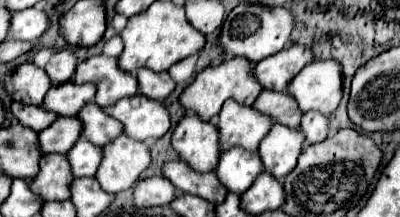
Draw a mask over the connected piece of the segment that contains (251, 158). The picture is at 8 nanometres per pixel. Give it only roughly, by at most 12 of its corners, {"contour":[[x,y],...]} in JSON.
{"contour":[[232,147],[220,155],[216,175],[242,195],[262,173],[258,153]]}

